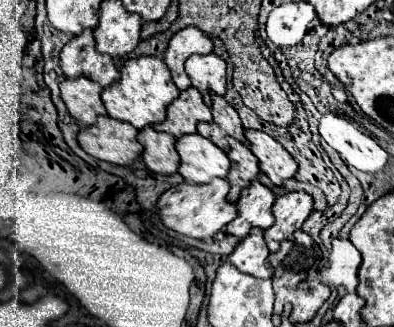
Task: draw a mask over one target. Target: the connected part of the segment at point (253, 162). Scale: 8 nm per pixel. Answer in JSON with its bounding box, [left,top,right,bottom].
[227,138,259,202]

